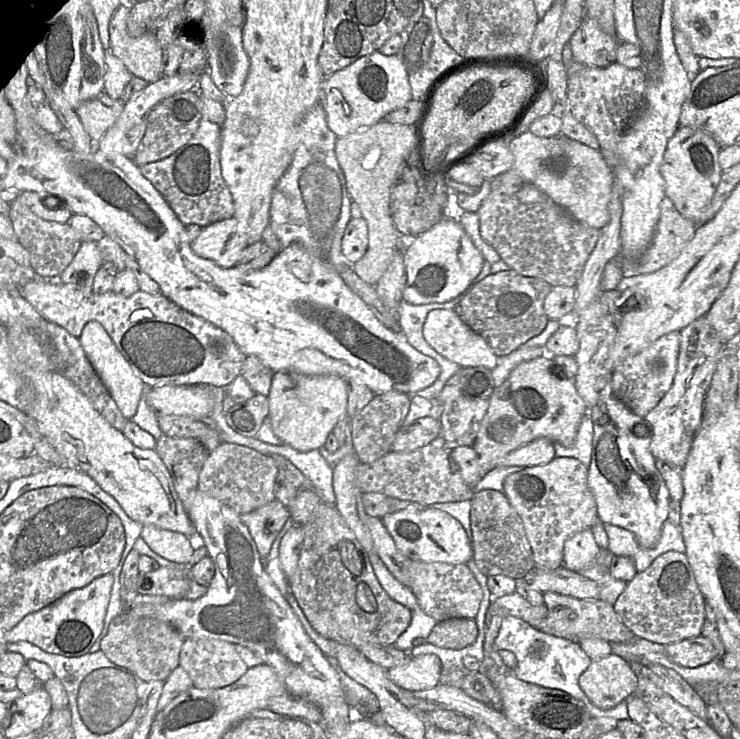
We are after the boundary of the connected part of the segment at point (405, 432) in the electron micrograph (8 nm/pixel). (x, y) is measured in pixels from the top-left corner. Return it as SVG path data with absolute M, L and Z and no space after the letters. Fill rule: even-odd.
M432 417L418 419L407 427L401 427L393 441L392 452L411 452L430 444L441 435L441 422Z

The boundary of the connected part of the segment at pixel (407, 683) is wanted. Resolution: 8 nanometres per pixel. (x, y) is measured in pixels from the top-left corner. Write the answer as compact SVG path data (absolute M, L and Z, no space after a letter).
M435 654L410 657L407 662L388 670L388 676L400 688L429 690L440 684L441 661Z

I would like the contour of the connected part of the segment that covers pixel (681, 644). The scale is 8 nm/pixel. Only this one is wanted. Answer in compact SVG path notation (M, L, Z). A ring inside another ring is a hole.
M703 636L668 644L665 652L674 663L686 668L697 668L718 658L713 644Z

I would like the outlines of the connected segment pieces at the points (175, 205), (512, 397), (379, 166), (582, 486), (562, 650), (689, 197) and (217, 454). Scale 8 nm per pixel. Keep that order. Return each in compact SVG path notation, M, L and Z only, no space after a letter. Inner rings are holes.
M199 91L201 120L190 141L171 156L140 167L141 173L168 203L183 225L207 227L234 216L232 195L222 177L220 165L221 130L226 118L224 102L203 96Z
M544 356L522 362L511 371L501 386L495 388L489 397L488 410L472 446L482 462L482 475L498 467L500 461L510 452L538 438L548 438L554 444L565 447L574 445L579 425L586 413L586 405L577 391L574 379L560 379L557 376L559 374L555 374L558 366L553 359Z
M382 120L374 125L357 130L336 141L335 154L346 180L348 194L361 209L368 225L368 248L364 256L352 265L354 272L367 284L376 285L387 270L393 255L399 248L400 234L391 215L391 191L400 175L401 165L412 151L415 137L411 125L393 124Z
M555 457L552 461L545 465L522 468L520 471L512 473L506 477L503 485L503 493L506 495L511 506L515 509L515 511L522 520L527 539L530 543L533 552L534 570L550 571L562 566L564 544L568 540L568 538L571 537L574 533L579 532L581 530L589 528L591 529L598 521L595 497L588 484L588 467L576 458Z
M508 615L503 619L498 635L495 638L493 644L498 649L505 649L515 654L517 658L517 666L511 669L504 664L500 655L493 650L491 651L491 658L494 660L497 666L504 666L509 670L512 670L512 672L518 679L545 688L559 689L566 692L572 697L583 702L592 717L612 718L617 721L631 720L628 712L627 702L622 702L612 709L605 710L594 706L589 698L582 691L579 686L579 677L591 664L592 660L583 651L576 639L567 639L545 633L540 629L531 626L528 622L519 617Z
M679 127L669 139L664 152L661 173L665 181L665 194L685 218L697 225L710 205L721 178L722 169L718 160L720 149L715 139L706 132L692 127Z
M222 442L205 461L198 489L233 508L239 515L250 513L275 500L274 483L279 470L269 455L237 444Z

